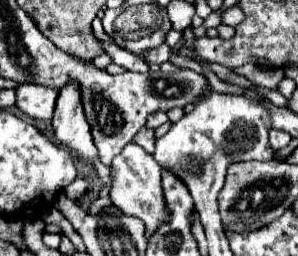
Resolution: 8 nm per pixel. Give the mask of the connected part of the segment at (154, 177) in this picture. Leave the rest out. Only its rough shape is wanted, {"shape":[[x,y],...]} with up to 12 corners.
{"shape":[[131,142],[113,158],[113,204],[149,240],[169,222],[161,166]]}

